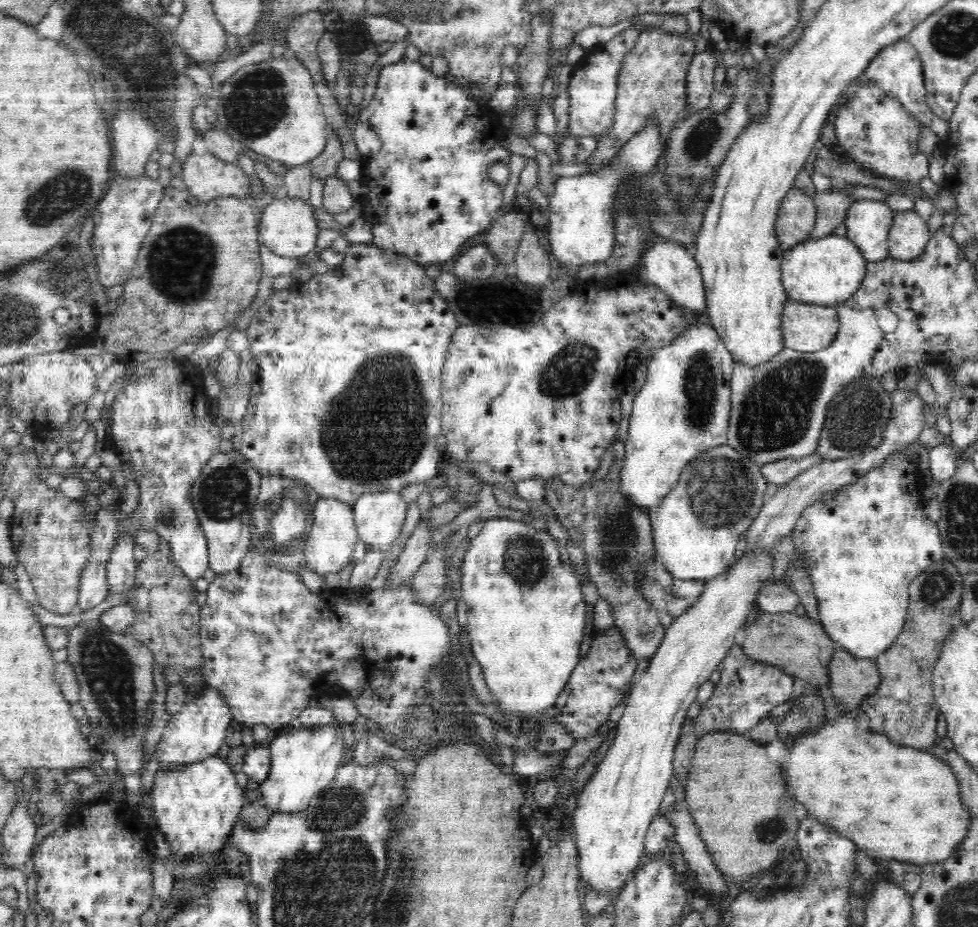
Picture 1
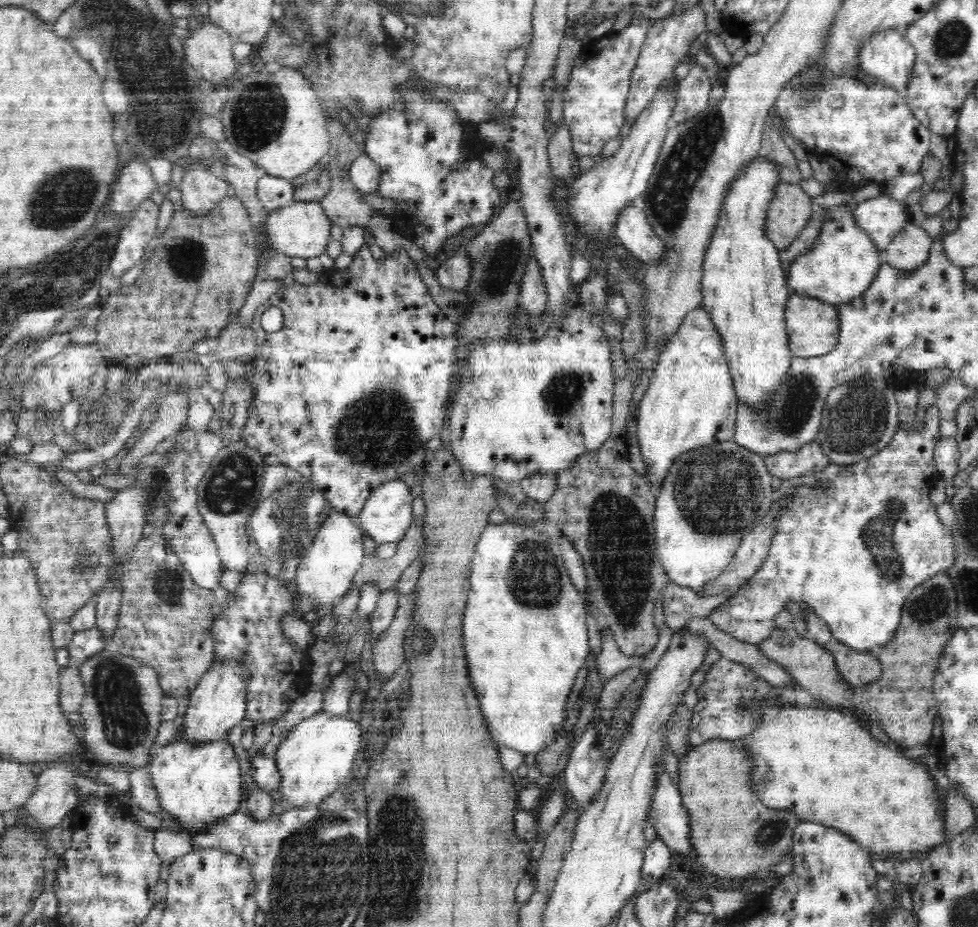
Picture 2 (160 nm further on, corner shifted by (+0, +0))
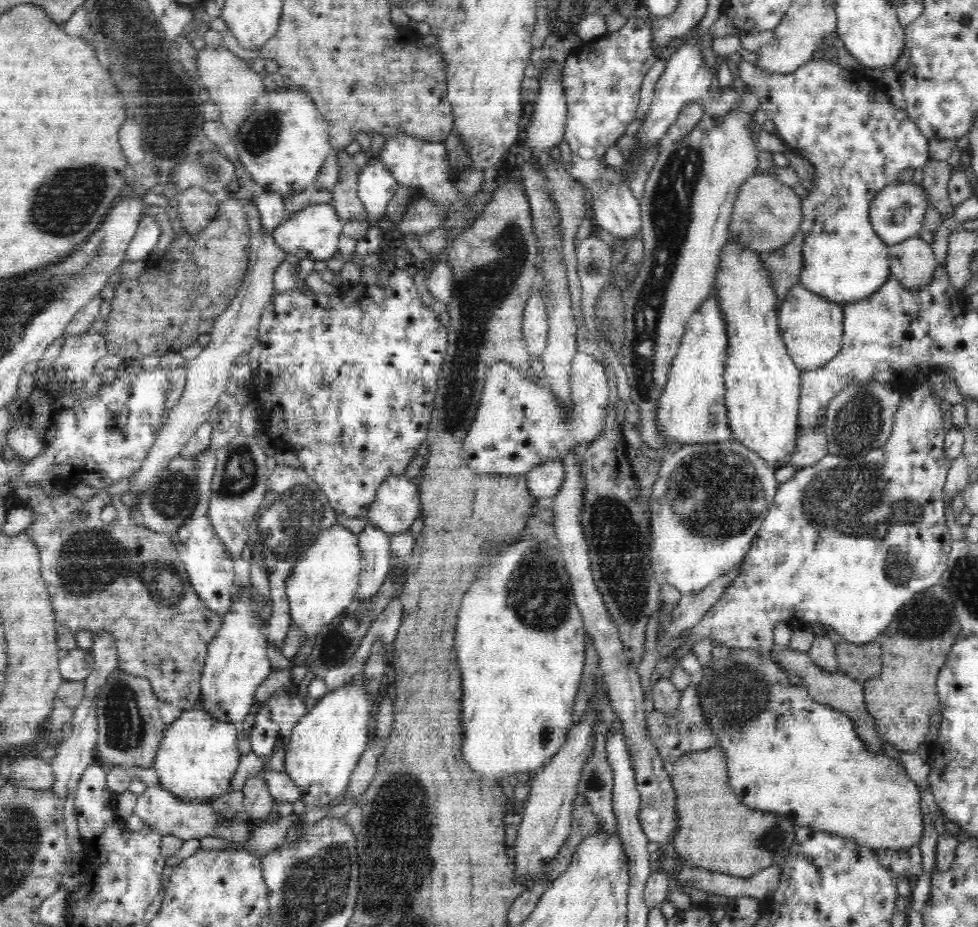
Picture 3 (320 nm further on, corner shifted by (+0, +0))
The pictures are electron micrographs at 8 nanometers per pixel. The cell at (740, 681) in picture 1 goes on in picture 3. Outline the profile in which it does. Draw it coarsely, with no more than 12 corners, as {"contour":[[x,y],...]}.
{"contour":[[692,683],[673,713],[645,714],[648,738],[668,767],[717,744]]}

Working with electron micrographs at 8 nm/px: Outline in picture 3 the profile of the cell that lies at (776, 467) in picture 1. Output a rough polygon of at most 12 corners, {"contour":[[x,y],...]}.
{"contour":[[822,425],[802,428],[786,465],[799,470],[829,453]]}

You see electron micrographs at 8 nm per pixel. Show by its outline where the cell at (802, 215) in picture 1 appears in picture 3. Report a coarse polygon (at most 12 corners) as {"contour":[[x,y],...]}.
{"contour":[[771,174],[740,186],[728,238],[767,255],[799,232],[802,201]]}

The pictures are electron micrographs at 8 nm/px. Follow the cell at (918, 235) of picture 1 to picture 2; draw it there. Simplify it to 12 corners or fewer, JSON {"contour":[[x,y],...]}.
{"contour":[[911,221],[885,248],[884,261],[918,270],[933,238]]}

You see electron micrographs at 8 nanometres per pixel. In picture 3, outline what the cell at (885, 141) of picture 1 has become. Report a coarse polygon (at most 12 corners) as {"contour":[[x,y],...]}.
{"contour":[[831,57],[737,71],[816,169],[800,284],[840,305],[889,280],[870,204],[929,162],[884,87]]}

